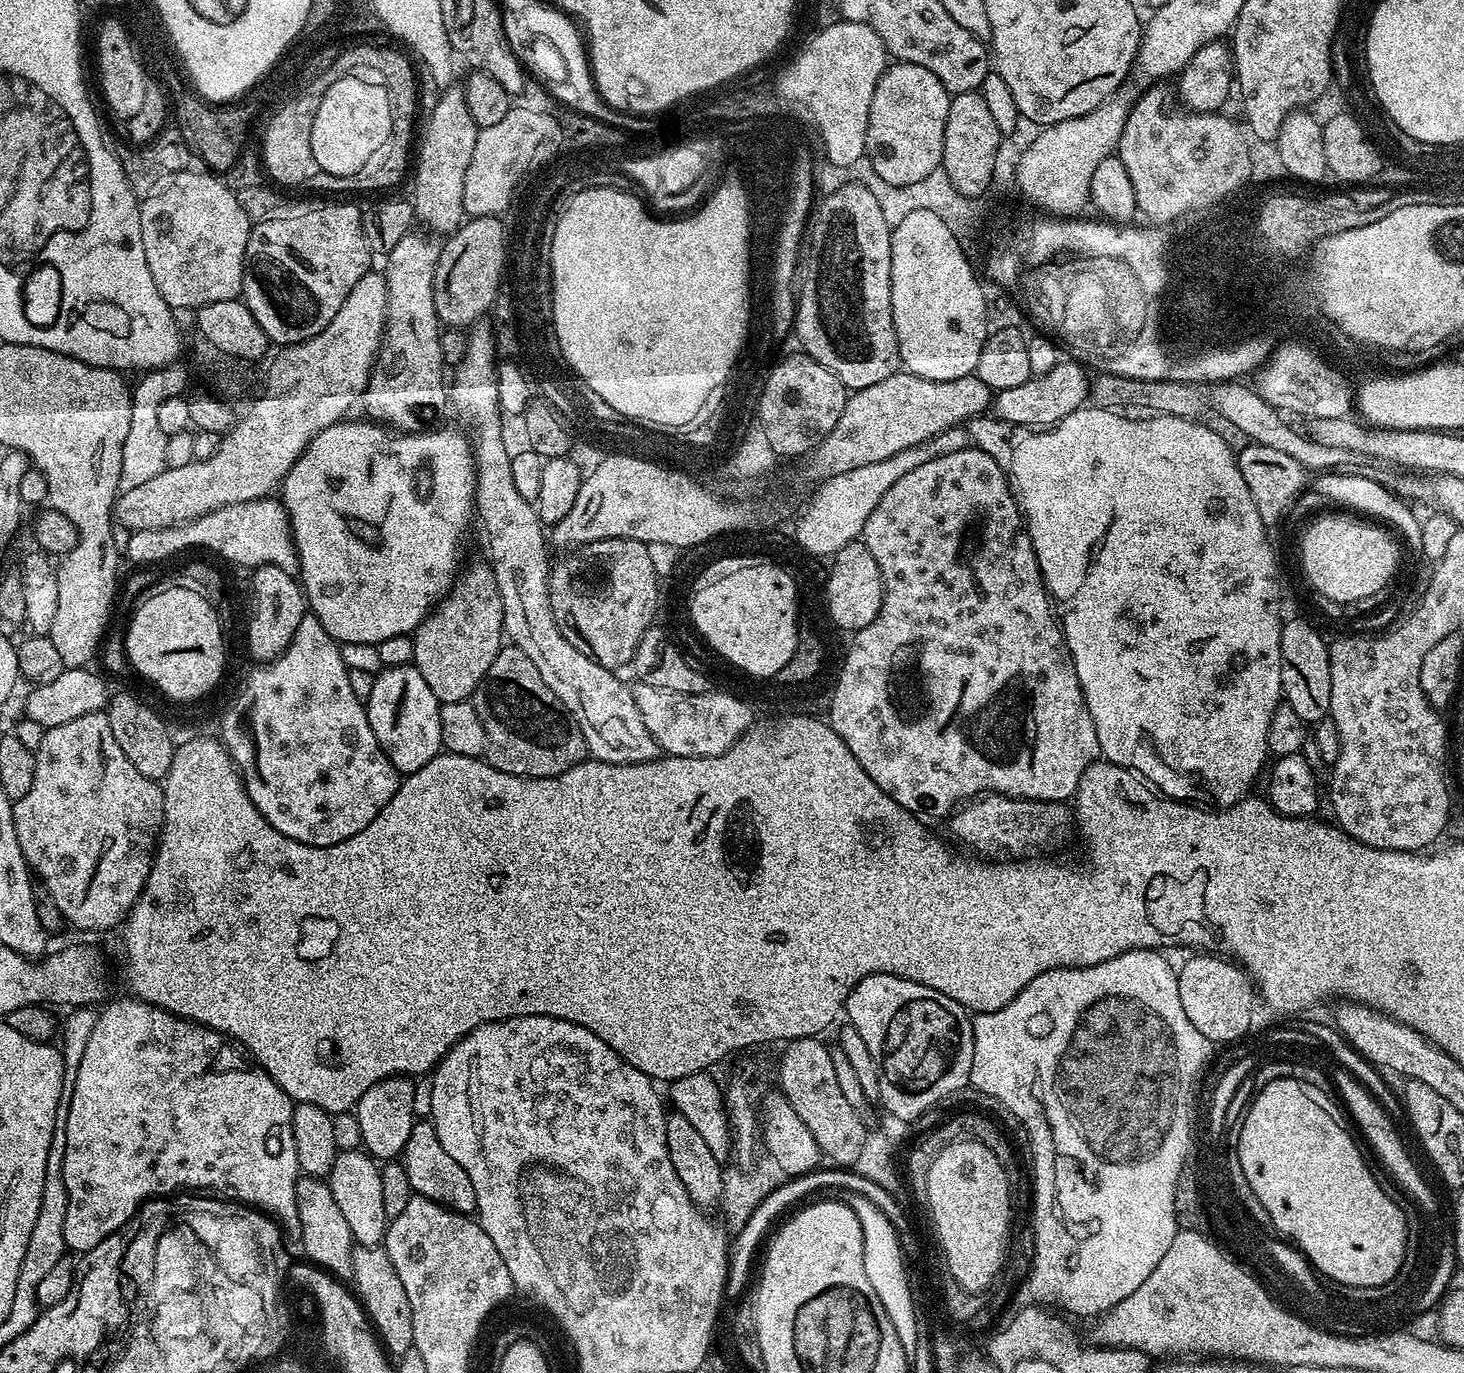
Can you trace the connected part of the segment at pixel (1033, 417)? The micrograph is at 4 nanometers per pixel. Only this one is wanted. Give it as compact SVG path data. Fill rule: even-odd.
M1072 358L1061 359L1060 363L1041 376L1033 376L1031 380L1022 382L1022 386L1010 386L1010 390L996 392L994 396L994 415L997 420L1005 420L1007 424L1015 426L1020 430L1044 430L1049 426L1058 423L1062 418L1074 414L1074 410L1085 407L1088 400L1090 387L1089 377L1086 375L1086 368L1083 364L1077 363Z

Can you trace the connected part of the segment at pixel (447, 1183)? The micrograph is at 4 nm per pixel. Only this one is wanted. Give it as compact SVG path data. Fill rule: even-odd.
M418 1120L412 1125L410 1137L400 1155L400 1163L406 1170L413 1193L428 1197L455 1212L470 1214L475 1211L477 1198L474 1195L474 1186L471 1185L466 1170L444 1151L431 1121Z

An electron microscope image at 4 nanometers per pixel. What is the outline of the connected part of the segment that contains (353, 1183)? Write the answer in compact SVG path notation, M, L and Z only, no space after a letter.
M337 1151L334 1166L326 1177L330 1186L330 1194L334 1194L334 1202L338 1202L346 1222L350 1226L353 1241L361 1248L374 1248L383 1245L384 1233L388 1230L390 1217L386 1214L386 1206L382 1206L381 1165L367 1151Z

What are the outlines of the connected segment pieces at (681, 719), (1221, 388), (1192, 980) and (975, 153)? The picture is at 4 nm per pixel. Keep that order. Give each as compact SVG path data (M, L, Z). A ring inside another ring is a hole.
M641 684L631 685L634 706L646 722L646 730L660 747L661 753L682 758L710 758L721 756L743 738L744 733L753 727L752 712L744 700L731 696L728 692L675 692L662 690L658 686Z
M1216 382L1216 385L1214 385L1212 388L1212 396L1210 395L1210 407L1213 410L1215 410L1215 412L1217 412L1218 414L1223 414L1223 416L1226 417L1226 419L1229 422L1234 422L1234 426L1238 426L1238 430L1242 430L1242 434L1246 434L1249 438L1249 441L1251 441L1251 443L1261 444L1262 446L1270 446L1270 450L1282 450L1282 454L1290 454L1290 458L1294 458L1294 462L1298 462L1299 464L1301 464L1301 466L1303 466L1303 468L1307 468L1309 473L1312 473L1312 474L1323 474L1329 470L1343 469L1342 467L1343 464L1346 463L1347 460L1351 461L1353 459L1353 454L1350 450L1338 450L1337 448L1334 448L1332 446L1322 446L1321 443L1317 442L1316 440L1313 440L1309 435L1306 435L1304 433L1304 436L1303 436L1302 433L1295 432L1295 430L1292 429L1291 426L1288 425L1286 421L1284 421L1287 419L1285 419L1285 417L1281 415L1281 413L1277 411L1277 409L1270 407L1266 403L1266 401L1262 397L1260 397L1258 393L1256 393L1255 387L1248 385L1248 388L1247 388L1247 386L1244 384L1218 384L1218 383L1222 383L1222 382Z
M1214 954L1191 956L1194 957L1177 969L1178 994L1186 1018L1213 1045L1220 1046L1242 1037L1252 1022L1249 1016L1250 1000L1252 996L1254 998L1251 979L1239 965L1229 959Z
M979 91L958 92L952 96L950 110L946 114L946 134L942 142L942 167L950 176L954 189L969 198L980 198L980 195L989 191L992 175L995 173L995 155L998 154L1001 139L1002 133Z

